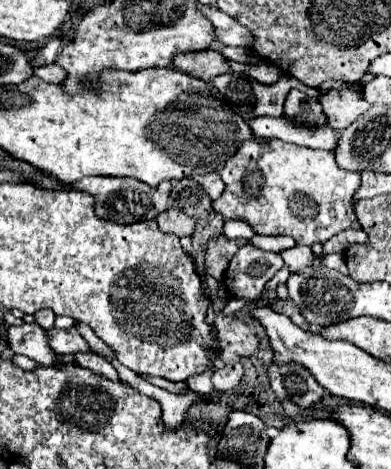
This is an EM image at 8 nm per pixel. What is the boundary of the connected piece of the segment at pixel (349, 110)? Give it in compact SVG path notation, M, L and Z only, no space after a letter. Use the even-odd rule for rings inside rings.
M328 89L318 99L324 109L328 127L338 131L352 125L362 113L370 109L370 103L360 93L350 89Z

